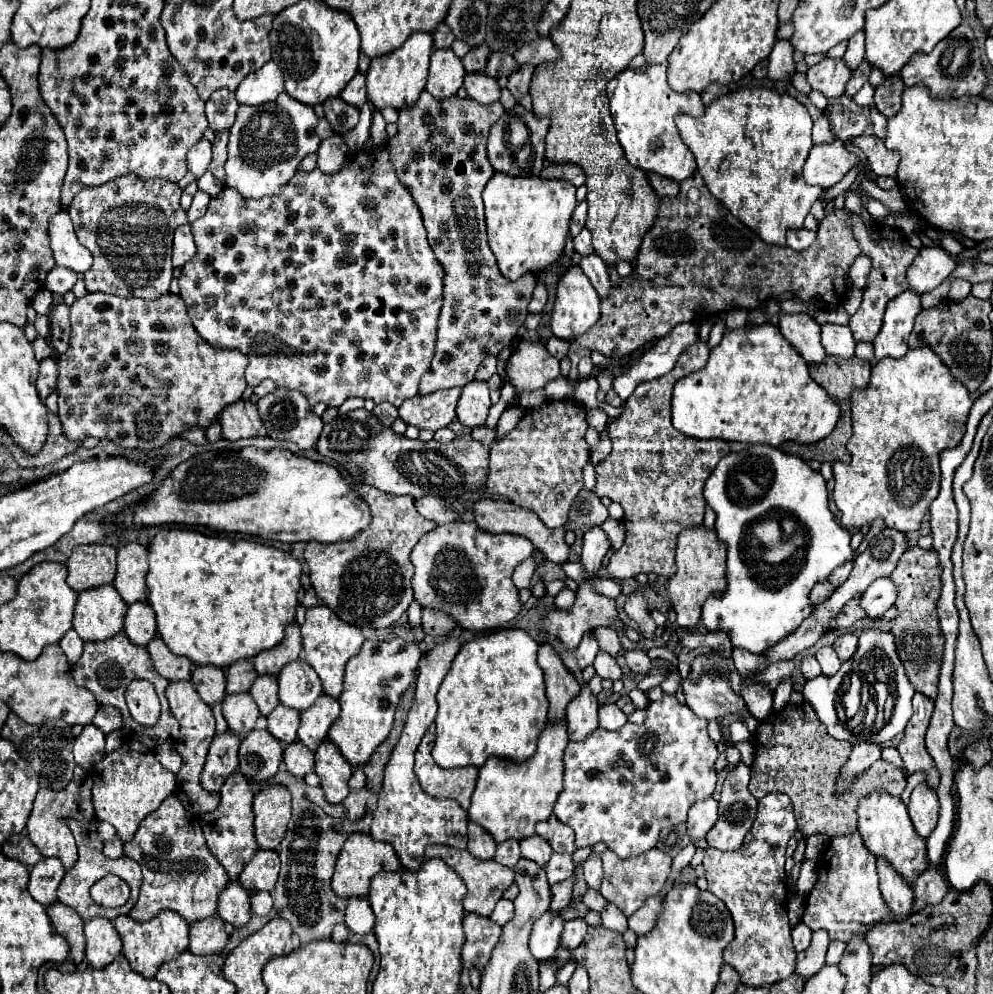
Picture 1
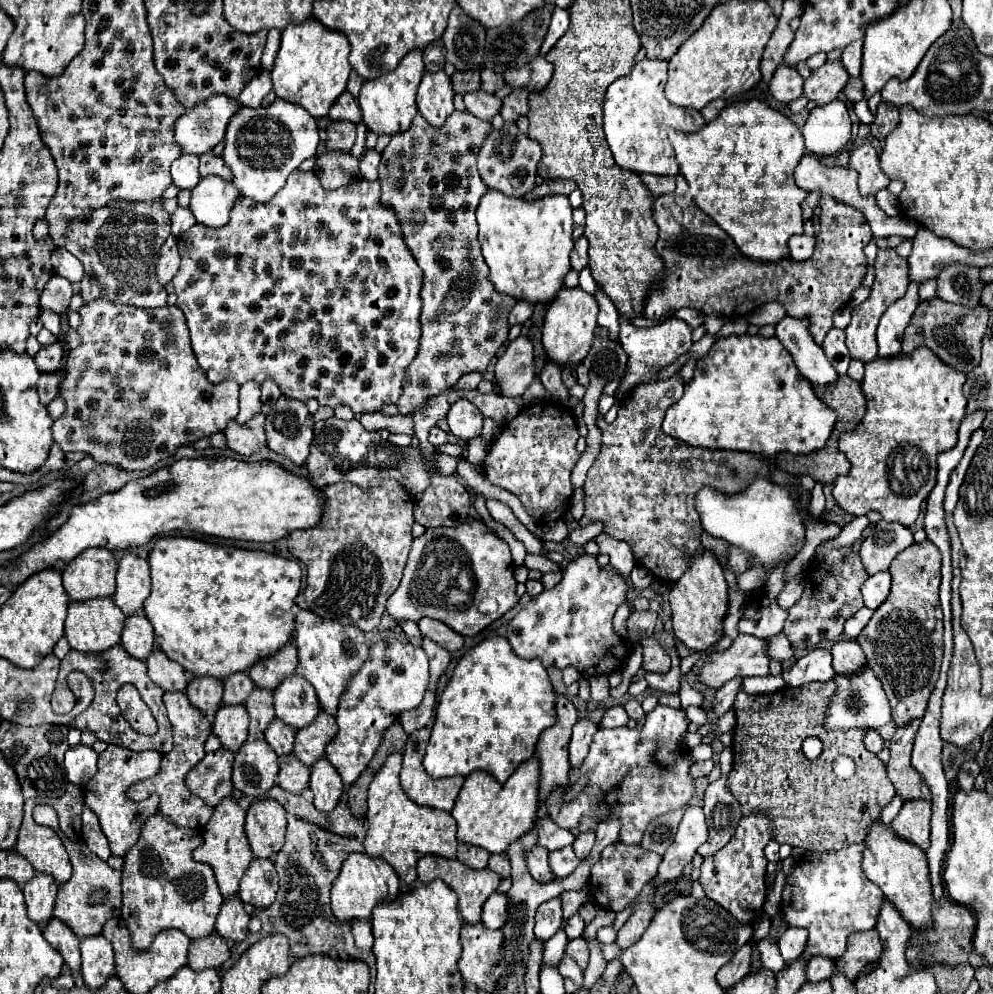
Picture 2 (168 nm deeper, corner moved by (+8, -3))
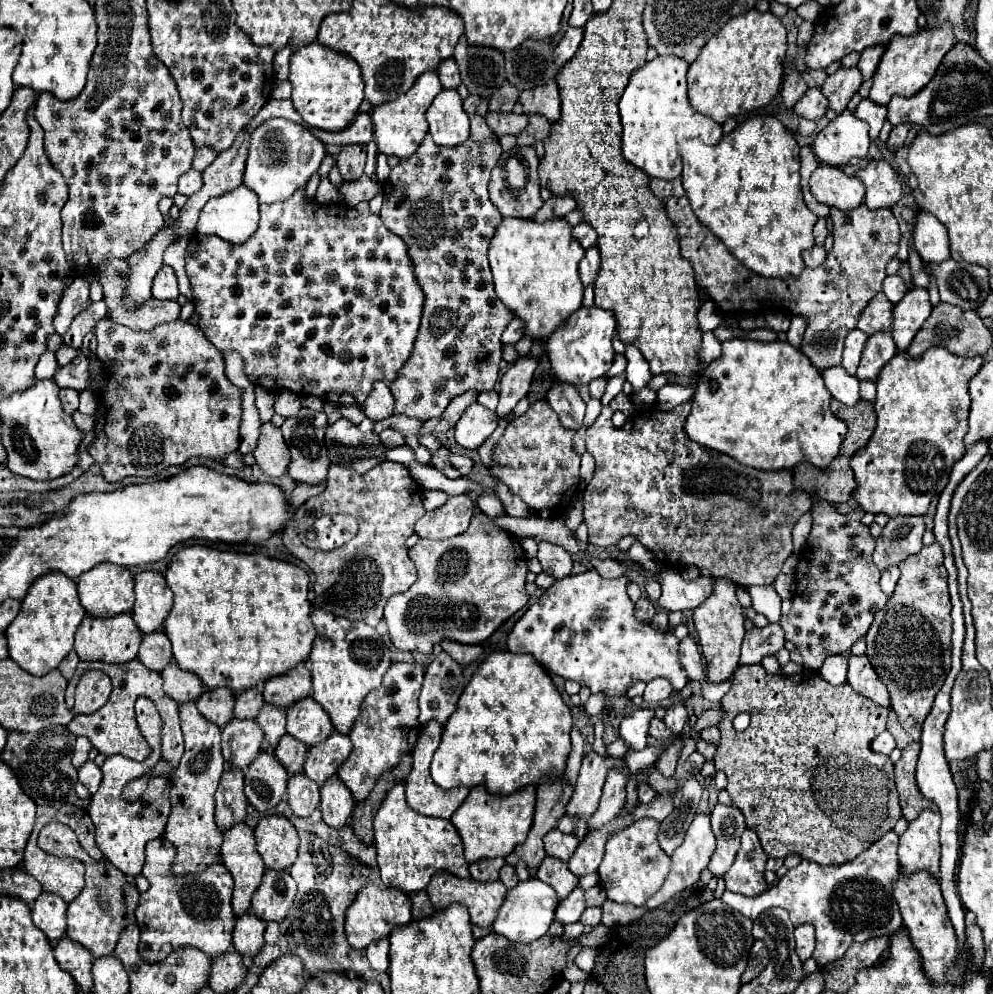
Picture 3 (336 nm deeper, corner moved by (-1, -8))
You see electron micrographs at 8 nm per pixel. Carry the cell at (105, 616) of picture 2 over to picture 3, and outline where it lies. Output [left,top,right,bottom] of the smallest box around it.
[75,613,141,663]

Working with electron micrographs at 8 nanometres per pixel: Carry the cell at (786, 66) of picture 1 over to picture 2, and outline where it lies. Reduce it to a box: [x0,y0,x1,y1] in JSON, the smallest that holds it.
[770,66,804,104]

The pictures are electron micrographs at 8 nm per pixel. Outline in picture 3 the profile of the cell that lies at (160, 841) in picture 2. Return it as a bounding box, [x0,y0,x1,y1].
[137,839,235,963]

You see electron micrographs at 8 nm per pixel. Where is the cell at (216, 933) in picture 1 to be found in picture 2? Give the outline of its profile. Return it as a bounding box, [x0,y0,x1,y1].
[188,932,230,970]

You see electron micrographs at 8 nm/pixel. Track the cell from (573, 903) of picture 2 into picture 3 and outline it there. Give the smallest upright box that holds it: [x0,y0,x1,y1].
[587,885,607,907]

